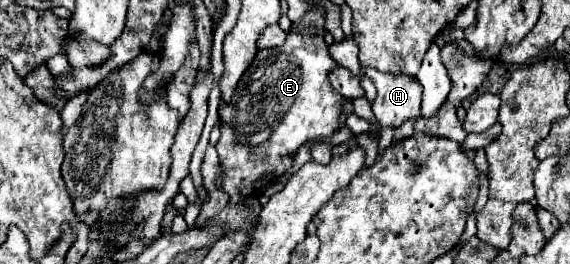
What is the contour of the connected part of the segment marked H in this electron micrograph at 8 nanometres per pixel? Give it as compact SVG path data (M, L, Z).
M371 66L365 68L365 74L377 86L377 100L371 108L383 128L401 126L407 118L421 116L423 86L415 76L379 72Z

